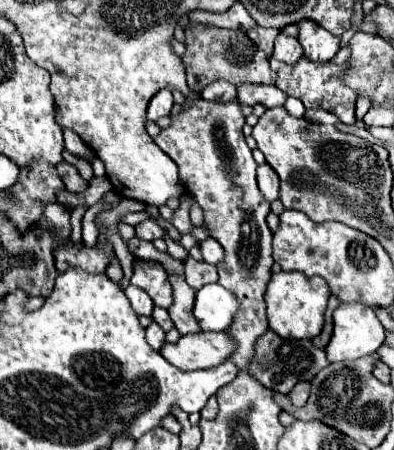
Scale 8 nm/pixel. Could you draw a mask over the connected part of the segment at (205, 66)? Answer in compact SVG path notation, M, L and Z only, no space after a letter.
M189 25L185 29L185 55L183 63L187 69L187 85L191 91L201 93L213 81L229 81L231 85L255 83L255 85L271 85L277 79L277 73L271 71L269 59L261 49L247 37L243 31L221 29L213 25Z

